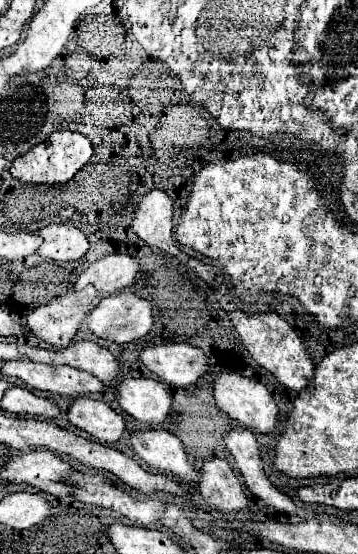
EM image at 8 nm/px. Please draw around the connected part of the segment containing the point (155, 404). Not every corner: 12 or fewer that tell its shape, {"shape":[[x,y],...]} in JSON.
{"shape":[[151,378],[115,384],[119,406],[137,422],[171,416],[167,386]]}

